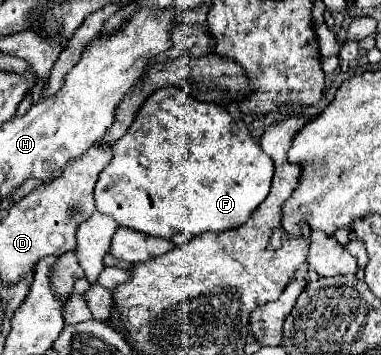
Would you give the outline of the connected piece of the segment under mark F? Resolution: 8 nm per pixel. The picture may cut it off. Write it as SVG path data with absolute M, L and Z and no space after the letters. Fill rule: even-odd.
M167 86L167 88L159 88L157 92L153 92L147 98L147 102L139 110L135 122L131 124L129 132L121 140L115 142L113 158L103 168L103 172L99 174L99 180L97 180L97 186L95 186L95 204L97 204L99 212L111 216L123 228L131 228L131 230L137 230L137 232L143 232L143 234L149 234L149 236L159 236L159 238L167 238L171 241L179 233L190 234L193 238L193 236L203 234L203 232L227 232L227 230L239 228L243 222L247 222L249 216L253 214L253 210L267 198L269 188L271 188L271 178L273 178L273 160L251 138L243 120L235 120L225 108L221 108L213 102L199 102L199 100L191 98L183 88Z

